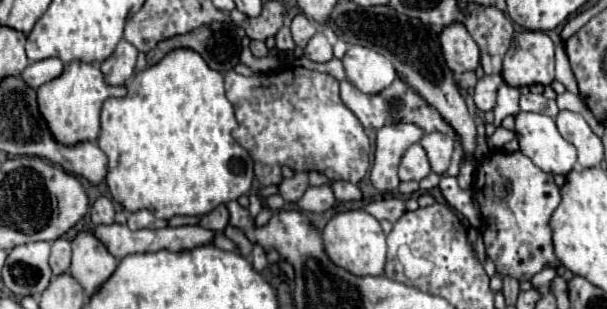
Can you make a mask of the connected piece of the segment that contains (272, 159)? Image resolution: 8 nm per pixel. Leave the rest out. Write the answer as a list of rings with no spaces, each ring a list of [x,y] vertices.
[[[288,68],[276,74],[254,74],[250,78],[236,72],[226,74],[226,98],[236,110],[238,128],[232,132],[236,142],[248,150],[254,160],[254,174],[262,186],[274,186],[282,182],[282,166],[294,172],[316,170],[330,182],[348,180],[360,182],[370,166],[370,138],[354,112],[344,106],[338,94],[338,80],[330,74],[322,74],[306,68]]]

